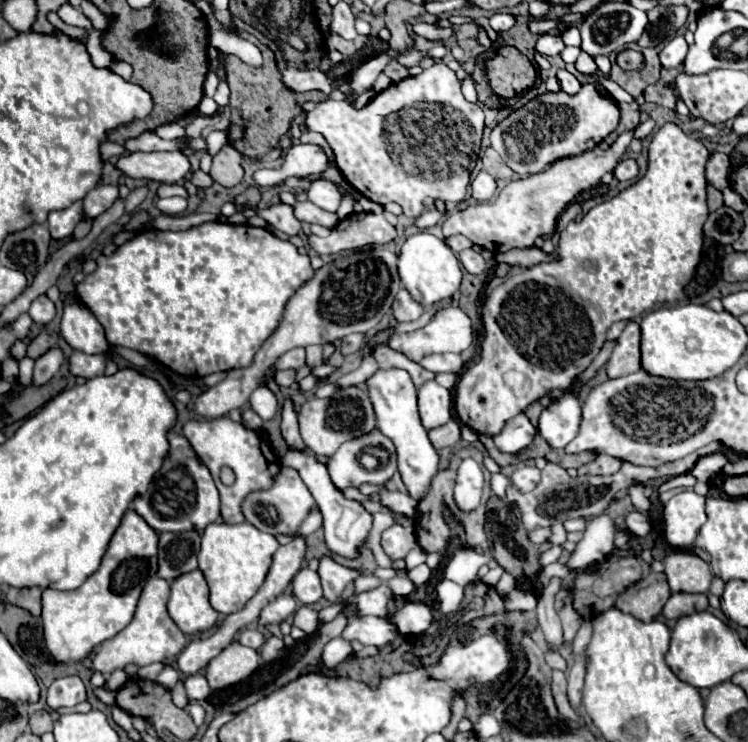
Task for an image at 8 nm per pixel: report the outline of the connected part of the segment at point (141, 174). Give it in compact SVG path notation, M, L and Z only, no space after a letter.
M135 151L121 155L115 167L133 179L151 179L161 183L181 183L183 177L191 171L189 159L179 151Z

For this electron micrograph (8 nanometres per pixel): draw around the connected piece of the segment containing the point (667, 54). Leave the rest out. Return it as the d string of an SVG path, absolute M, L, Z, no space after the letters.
M677 35L663 47L663 51L659 53L659 59L665 69L675 69L675 67L681 67L685 55L687 55L687 43L681 35Z

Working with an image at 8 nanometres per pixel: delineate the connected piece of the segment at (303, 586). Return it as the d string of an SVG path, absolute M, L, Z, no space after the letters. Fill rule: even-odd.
M303 567L293 577L293 593L303 605L313 605L323 597L323 589L319 583L319 575L307 567Z

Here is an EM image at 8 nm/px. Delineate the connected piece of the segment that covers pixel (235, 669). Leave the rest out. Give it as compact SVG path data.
M233 641L207 665L207 681L211 689L223 689L247 679L259 667L259 653Z

